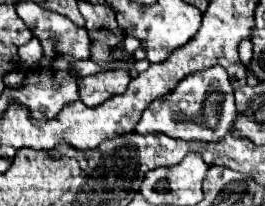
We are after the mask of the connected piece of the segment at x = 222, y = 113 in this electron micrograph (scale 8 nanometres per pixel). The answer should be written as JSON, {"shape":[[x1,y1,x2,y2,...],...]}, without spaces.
{"shape":[[216,64,206,68,206,72,196,72,194,76,186,76,186,80,178,82,178,88,164,96,162,100,154,100,146,112,142,112,140,122,136,124,138,134,152,134,162,132,172,138,182,140,200,140,200,142,216,142,224,138,234,124,236,104,234,104,234,88,230,84,228,72]]}

